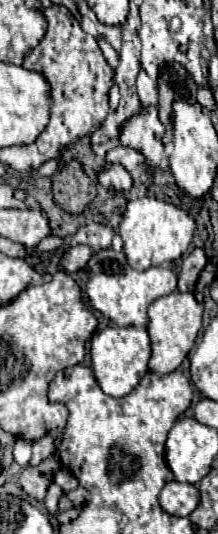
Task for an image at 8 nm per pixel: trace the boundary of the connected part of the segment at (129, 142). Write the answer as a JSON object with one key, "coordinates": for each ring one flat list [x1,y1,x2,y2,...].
{"coordinates":[[147,106,123,122,119,142,127,148,135,148,143,152,147,158,147,164,155,168,165,158,163,142,161,142,163,134,165,134,165,128,157,118,157,108]]}

